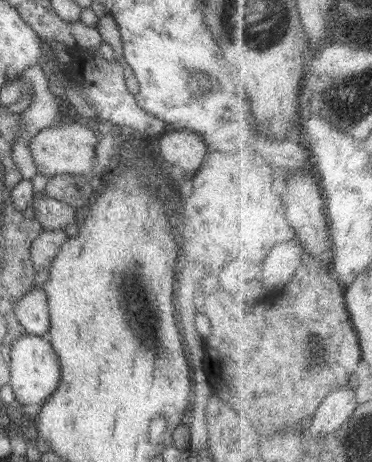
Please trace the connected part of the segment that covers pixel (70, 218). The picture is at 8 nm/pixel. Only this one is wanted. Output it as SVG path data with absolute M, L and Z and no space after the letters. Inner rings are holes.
M45 193L35 194L32 205L35 209L34 217L44 230L65 230L66 225L79 221L83 214L83 211Z

